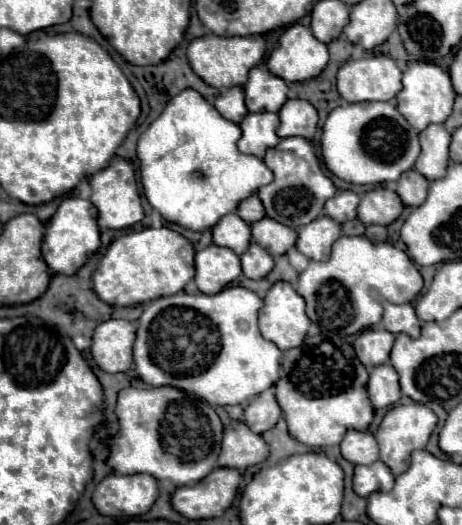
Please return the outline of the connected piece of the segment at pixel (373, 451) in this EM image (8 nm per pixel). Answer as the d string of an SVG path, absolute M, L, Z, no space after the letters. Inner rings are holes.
M347 431L341 441L341 455L353 465L369 465L379 459L379 445L371 433Z

